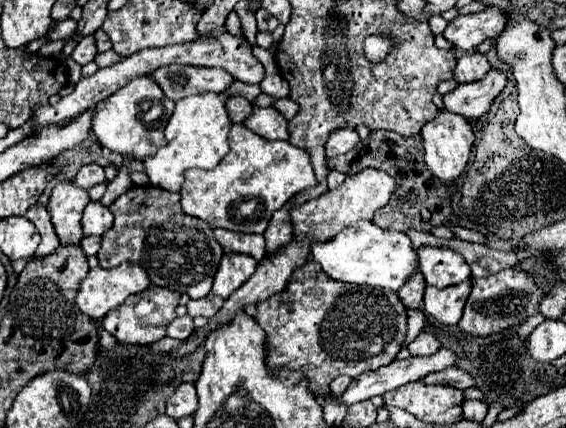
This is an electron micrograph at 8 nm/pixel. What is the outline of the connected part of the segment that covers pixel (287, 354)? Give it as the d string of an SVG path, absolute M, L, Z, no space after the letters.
M307 260L303 266L299 266L291 274L291 280L281 294L259 302L255 320L267 332L267 366L271 370L303 370L315 396L327 394L329 382L341 374L357 378L367 370L377 370L379 366L387 366L389 362L393 362L397 352L401 350L401 342L407 330L407 312L395 292L337 282L329 278L321 270L321 264L317 264L315 260Z

